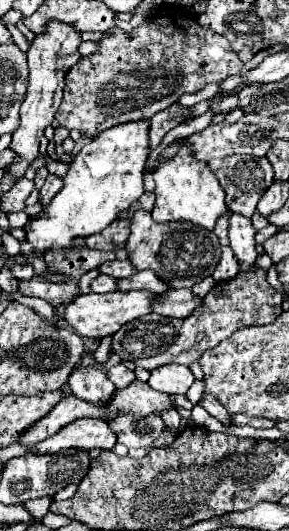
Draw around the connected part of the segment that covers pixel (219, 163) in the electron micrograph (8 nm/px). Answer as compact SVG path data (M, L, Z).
M231 155L211 159L209 167L215 171L221 187L227 193L227 207L233 213L251 217L261 195L273 183L273 167L267 159L253 155Z

